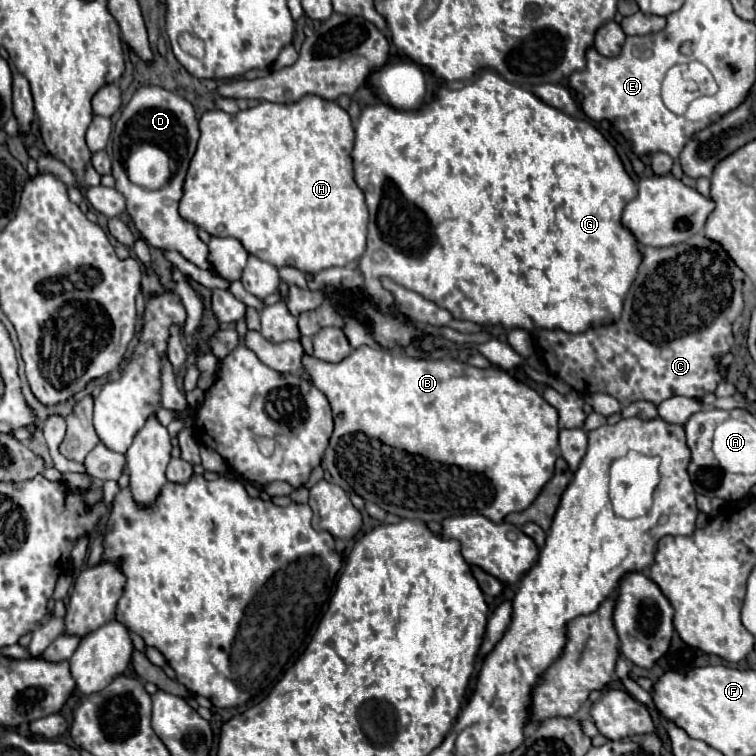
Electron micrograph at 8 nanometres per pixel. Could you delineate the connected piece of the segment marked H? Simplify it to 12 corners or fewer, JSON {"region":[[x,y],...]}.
{"region":[[206,111],[180,215],[274,267],[366,253],[350,115]]}

